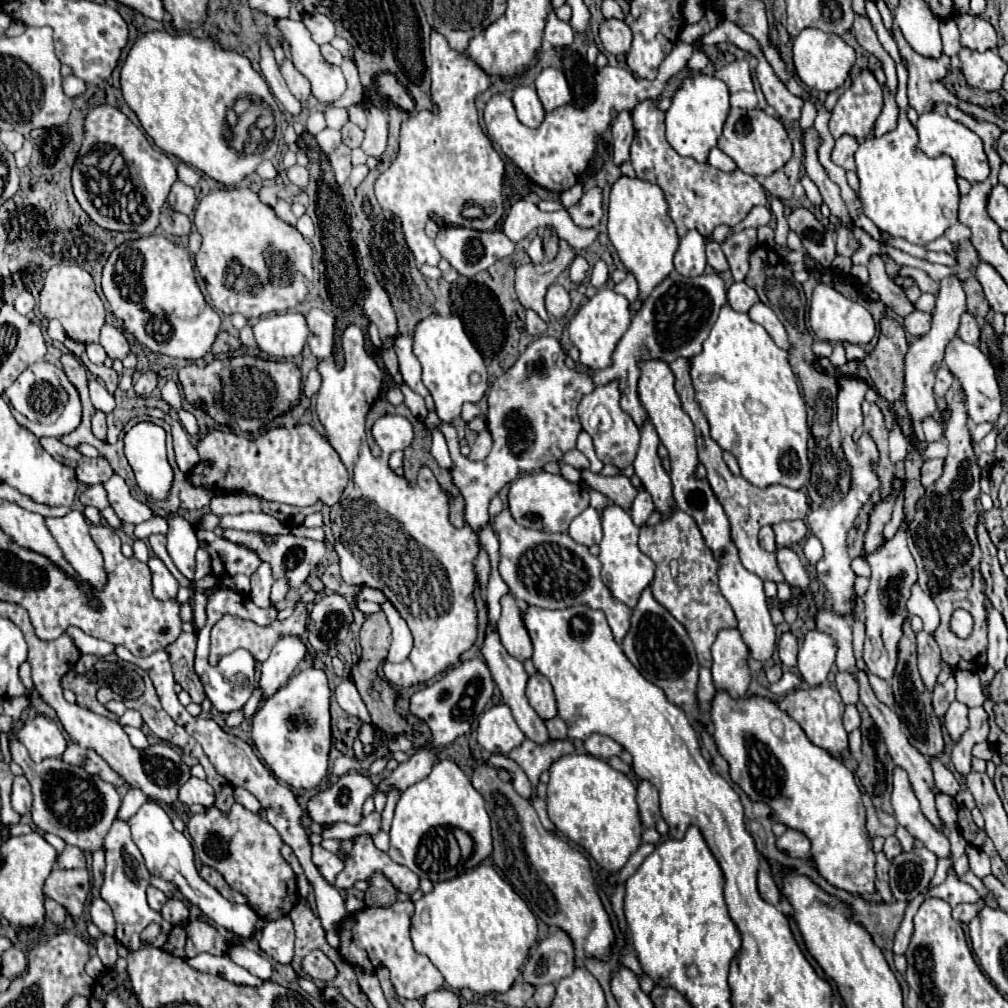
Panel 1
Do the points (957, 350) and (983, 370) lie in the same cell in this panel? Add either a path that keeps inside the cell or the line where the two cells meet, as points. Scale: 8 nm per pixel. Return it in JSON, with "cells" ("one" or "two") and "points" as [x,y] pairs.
{"cells":"one","points":[[971,360]]}

